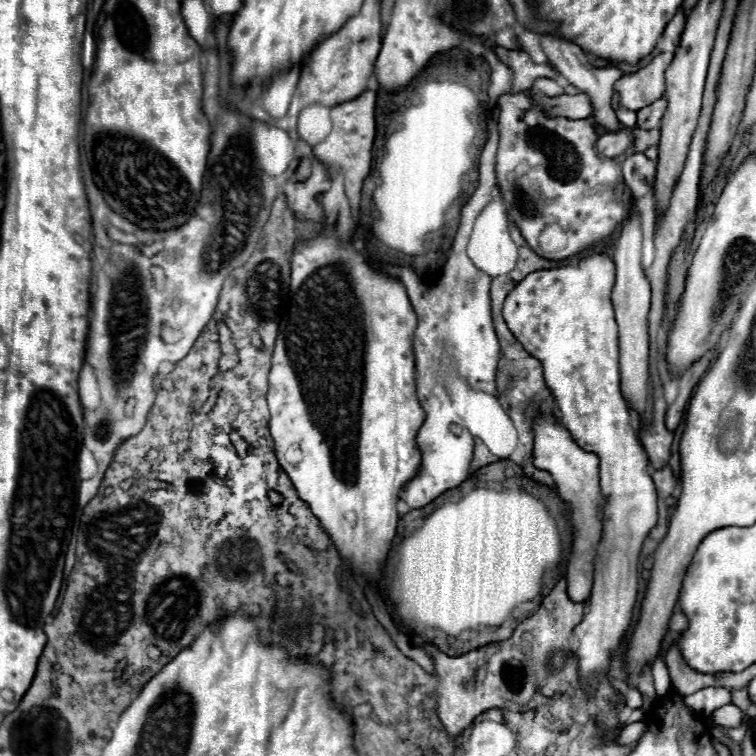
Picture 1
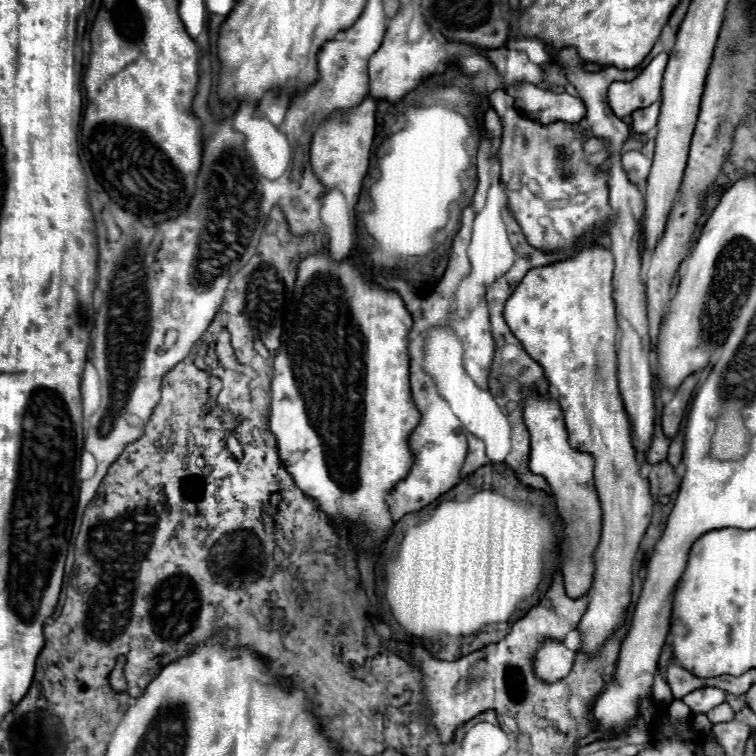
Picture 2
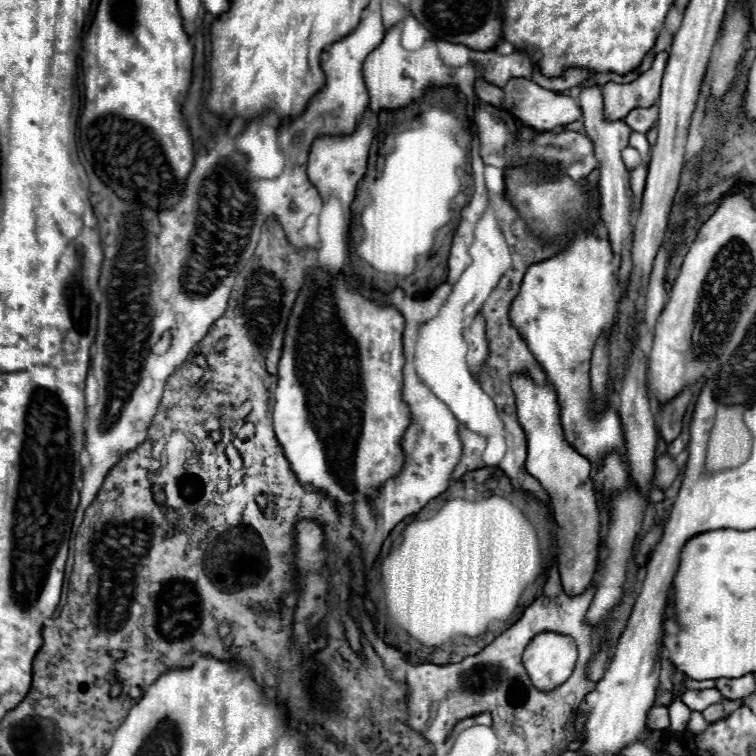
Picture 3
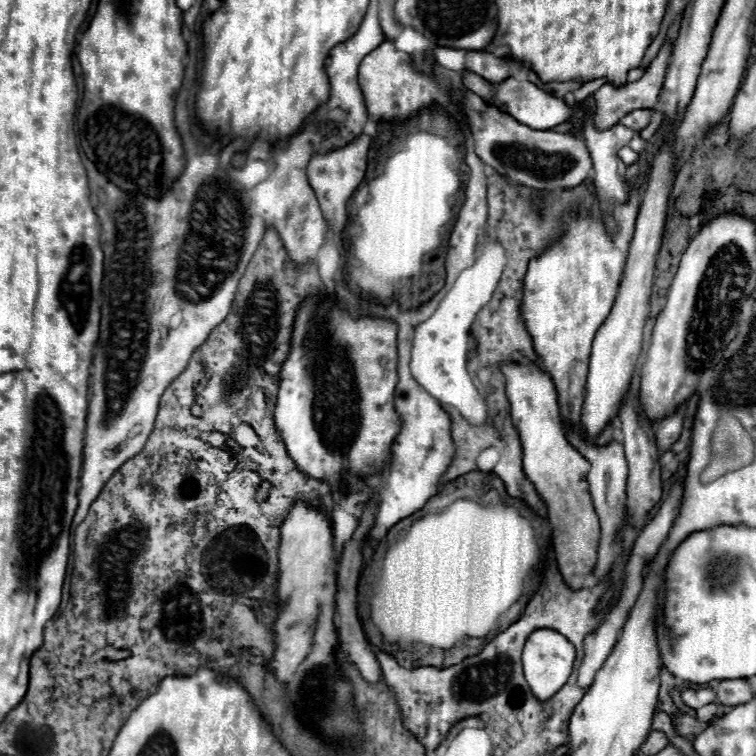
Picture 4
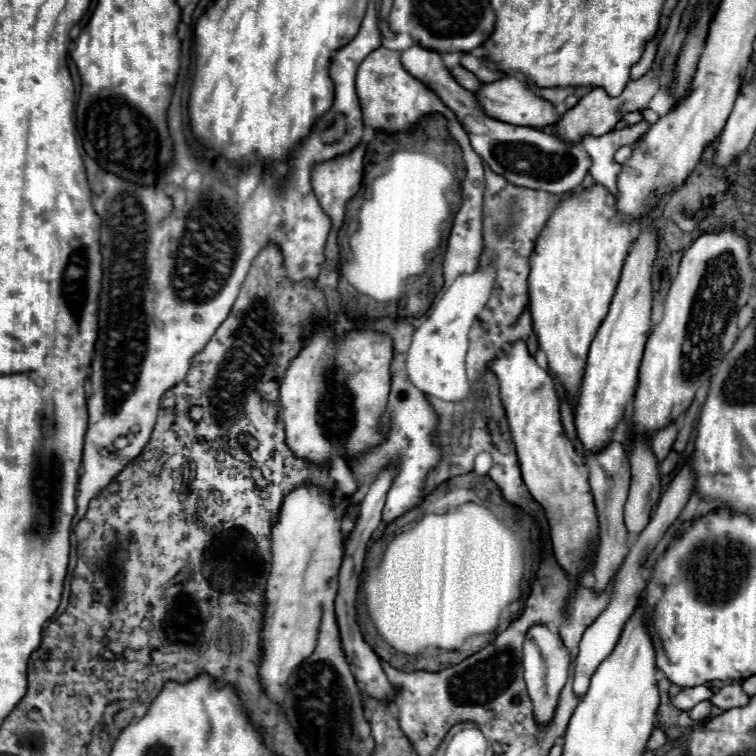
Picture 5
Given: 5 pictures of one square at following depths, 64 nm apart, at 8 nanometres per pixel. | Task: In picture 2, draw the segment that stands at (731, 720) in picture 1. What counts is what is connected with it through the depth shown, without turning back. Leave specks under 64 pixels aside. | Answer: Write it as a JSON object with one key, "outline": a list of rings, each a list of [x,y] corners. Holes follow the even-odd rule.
{"outline":[[[720,704],[720,706],[712,708],[712,710],[708,710],[706,716],[708,716],[708,720],[710,720],[712,724],[718,724],[718,722],[732,720],[732,718],[734,718],[734,710],[732,710],[728,704]]]}

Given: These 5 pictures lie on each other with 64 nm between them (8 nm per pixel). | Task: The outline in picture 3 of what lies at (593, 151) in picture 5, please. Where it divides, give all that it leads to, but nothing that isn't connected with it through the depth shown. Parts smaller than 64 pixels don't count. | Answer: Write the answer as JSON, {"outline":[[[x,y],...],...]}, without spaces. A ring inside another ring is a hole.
{"outline":[[[592,86],[586,88],[580,98],[578,98],[578,106],[582,108],[582,122],[586,128],[586,136],[592,140],[594,146],[594,156],[598,160],[598,168],[600,168],[600,176],[598,176],[598,192],[600,192],[600,218],[608,228],[608,236],[610,236],[610,244],[614,248],[614,252],[618,252],[622,256],[620,260],[620,268],[618,268],[618,282],[620,288],[624,292],[626,288],[626,276],[630,276],[630,240],[632,240],[632,226],[630,226],[630,206],[632,206],[632,192],[630,192],[630,184],[628,184],[628,170],[620,158],[620,152],[628,146],[628,138],[632,134],[632,130],[622,122],[608,122],[602,114],[604,104],[602,104],[602,92],[600,86]]]}

